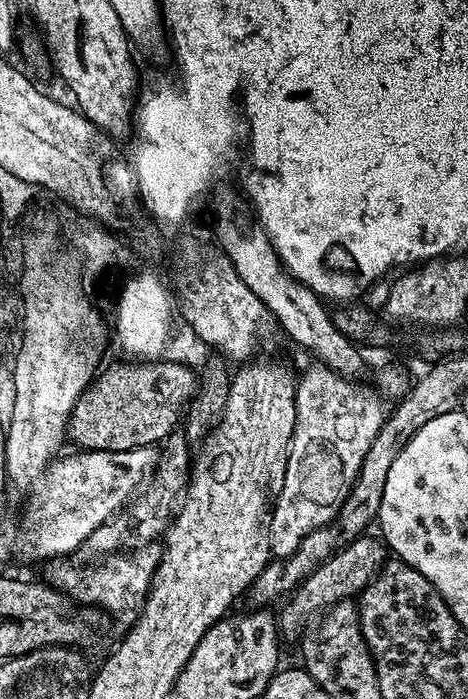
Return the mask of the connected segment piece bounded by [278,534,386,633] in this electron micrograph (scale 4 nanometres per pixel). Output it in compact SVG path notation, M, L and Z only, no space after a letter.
M365 534L358 537L353 544L348 544L339 552L335 552L325 564L321 564L319 568L312 571L312 575L296 589L294 595L287 601L289 604L285 606L284 613L279 613L278 628L281 633L298 631L300 616L314 615L315 617L331 608L338 600L352 600L359 597L386 563L386 555L384 556L386 545L383 539L373 536Z

